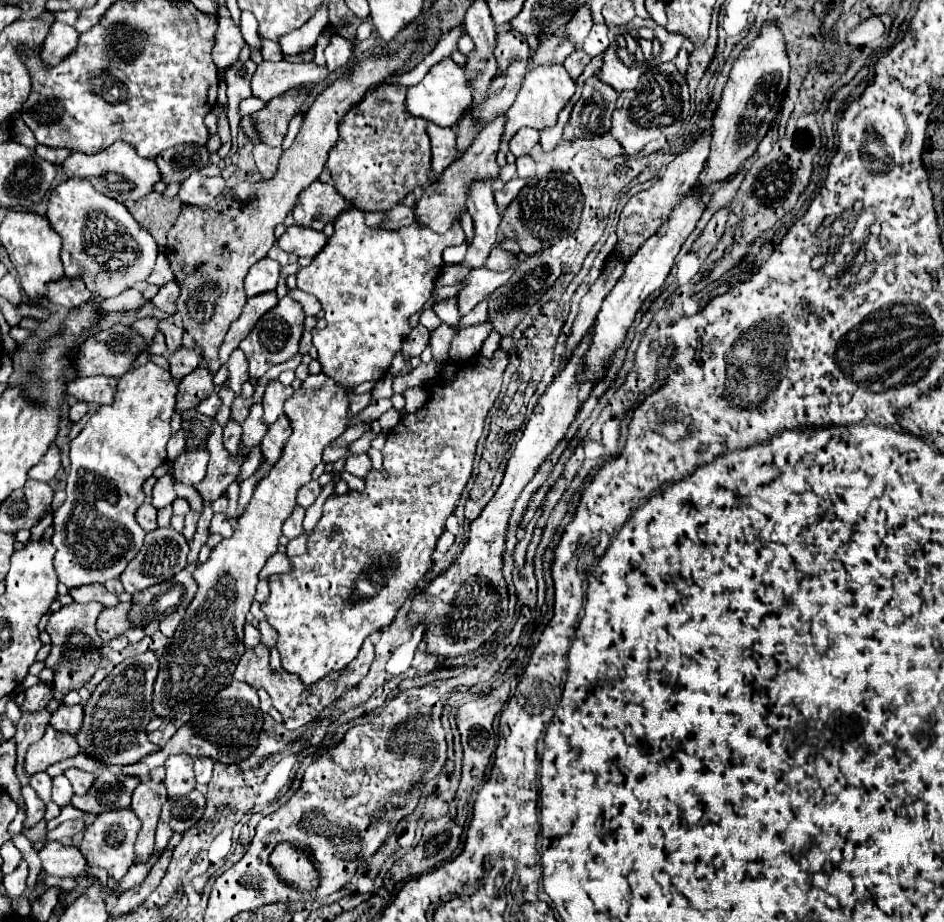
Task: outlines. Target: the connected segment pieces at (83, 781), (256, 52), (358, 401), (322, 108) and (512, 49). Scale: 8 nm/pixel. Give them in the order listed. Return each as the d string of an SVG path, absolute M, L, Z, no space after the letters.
M76 767L66 769L64 775L70 779L70 783L72 783L76 795L84 795L84 793L92 787L92 783L94 783L94 775L92 775L92 773L82 771L82 769L76 769Z
M242 11L240 17L240 25L242 25L242 35L244 39L250 43L250 51L252 51L252 61L260 63L262 55L260 55L260 39L258 39L258 21L252 13Z
M364 393L364 395L352 395L352 405L348 407L348 409L350 409L350 415L360 413L360 411L370 403L370 399L372 399L370 393Z
M410 41L406 45L400 45L394 53L380 55L380 57L368 57L368 59L360 61L348 75L326 85L322 89L322 93L316 97L316 101L312 103L312 107L308 109L308 113L304 115L304 123L296 135L296 141L292 143L292 147L288 147L282 153L278 171L272 179L256 181L256 183L242 181L236 187L232 187L230 191L226 191L224 201L218 203L216 207L190 207L190 205L182 207L176 223L168 231L168 245L166 245L164 255L168 257L170 269L180 285L180 295L176 299L176 317L182 323L184 331L188 335L192 335L196 347L202 351L202 357L212 375L216 375L218 369L222 367L220 357L218 357L218 347L222 345L224 335L228 333L230 323L242 313L242 309L246 305L246 293L242 289L242 283L244 283L244 277L246 277L250 265L254 265L256 261L266 257L268 249L276 241L274 227L278 223L282 223L286 219L286 215L292 211L292 207L298 199L298 193L308 183L312 183L320 177L320 173L326 165L328 153L330 153L332 145L338 141L338 125L344 119L344 115L348 113L348 109L352 109L356 103L360 103L372 85L382 83L388 75L394 75L398 69L402 69L406 65L406 61L412 57L412 53L416 51L416 45L418 45L416 41Z
M508 27L498 29L494 57L498 61L500 71L504 71L514 59L526 59L528 53L530 53L530 47L522 33L516 33L514 29L508 29Z

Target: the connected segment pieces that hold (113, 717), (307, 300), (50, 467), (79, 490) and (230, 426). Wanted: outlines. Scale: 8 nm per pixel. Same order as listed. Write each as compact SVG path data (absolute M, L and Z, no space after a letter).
M142 653L128 657L116 665L104 681L94 689L90 699L84 703L84 721L76 741L86 755L110 765L126 765L142 759L146 753L160 749L146 737L146 725L152 719L152 685L158 673L158 659L154 653Z
M300 289L290 291L290 295L302 305L302 311L304 311L306 315L316 315L316 313L320 311L320 303L316 301L316 297L312 297L312 295L308 295L308 293L300 291Z
M50 445L44 457L40 459L40 463L34 465L28 475L30 479L36 479L36 481L50 481L58 469L60 469L60 451L56 445Z
M148 361L118 379L114 403L100 407L70 441L68 497L54 513L52 537L58 549L56 575L68 589L120 577L140 551L146 533L134 521L134 513L144 503L142 483L168 457L166 443L172 435L170 417L174 415L176 391L172 375Z
M228 421L224 427L224 445L238 445L242 437L242 427L234 421Z

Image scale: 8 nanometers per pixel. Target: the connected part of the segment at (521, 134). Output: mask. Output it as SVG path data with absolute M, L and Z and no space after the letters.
M524 127L524 129L520 129L520 131L512 137L512 141L510 141L510 153L512 153L514 157L526 155L526 153L530 153L530 149L532 149L536 143L538 143L538 131Z

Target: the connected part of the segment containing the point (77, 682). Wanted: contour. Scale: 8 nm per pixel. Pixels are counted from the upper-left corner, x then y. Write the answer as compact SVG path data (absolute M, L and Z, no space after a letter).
M70 603L62 605L58 611L50 613L46 631L52 637L52 651L46 659L46 667L54 669L54 693L56 697L66 695L68 691L80 689L90 677L98 671L100 665L100 647L102 639L96 631L96 619L104 607L100 603Z

